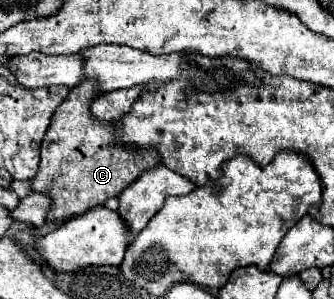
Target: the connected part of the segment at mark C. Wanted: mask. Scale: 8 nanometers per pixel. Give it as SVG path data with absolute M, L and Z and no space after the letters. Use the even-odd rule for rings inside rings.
M89 79L73 87L67 99L57 107L41 143L39 171L31 179L31 189L51 199L51 211L47 213L49 223L59 223L103 205L109 197L117 197L125 187L139 179L143 171L159 165L157 151L135 151L115 143L115 127L91 117L89 105L95 97L99 97L99 93Z

